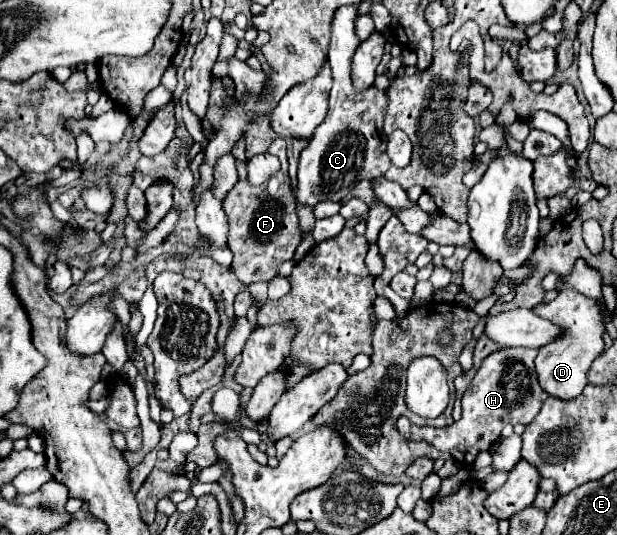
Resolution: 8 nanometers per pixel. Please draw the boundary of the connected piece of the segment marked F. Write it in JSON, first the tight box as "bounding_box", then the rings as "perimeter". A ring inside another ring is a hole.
{"bounding_box":[223,169,301,285],"perimeter":[[[281,169],[277,177],[277,185],[271,185],[269,179],[259,187],[253,187],[245,179],[241,179],[223,201],[229,219],[227,247],[233,253],[231,269],[237,275],[237,279],[245,285],[273,279],[279,265],[291,259],[295,255],[297,245],[301,243],[301,231],[295,217],[295,199],[287,169]]]}

